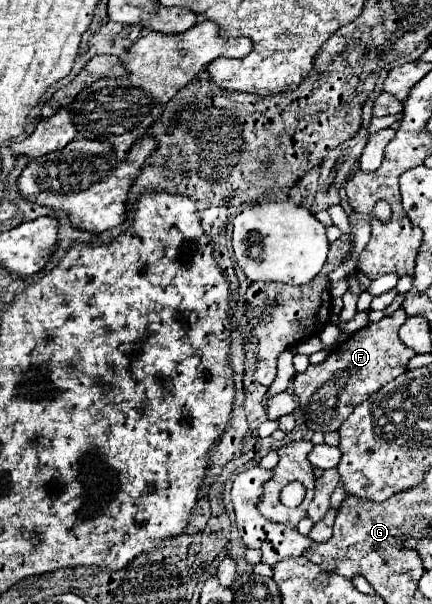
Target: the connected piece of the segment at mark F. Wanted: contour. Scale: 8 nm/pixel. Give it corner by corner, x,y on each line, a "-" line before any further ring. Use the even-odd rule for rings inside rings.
399,308
395,314
385,316
379,322
371,322
351,334
327,356
323,364
309,366
303,374
295,374
293,390
299,398
299,408
303,412
307,428
313,432
337,430
355,406
359,406
373,392
381,390
383,384
391,382
407,370
407,362
415,356
415,352
411,348
405,348
397,336
405,320
407,314
403,308

